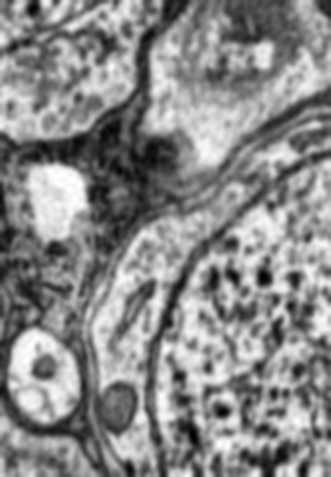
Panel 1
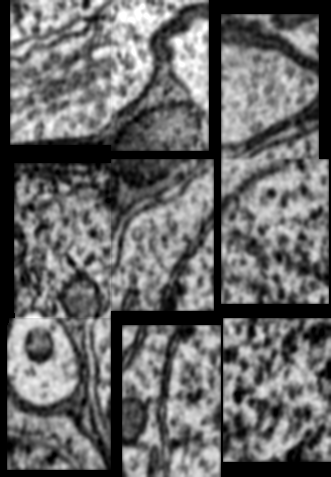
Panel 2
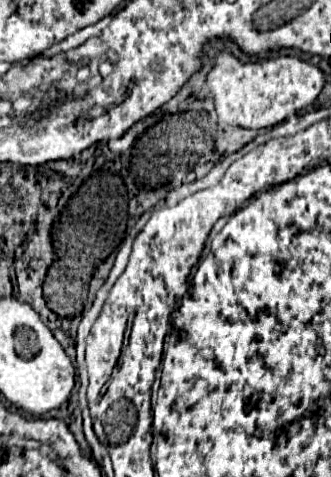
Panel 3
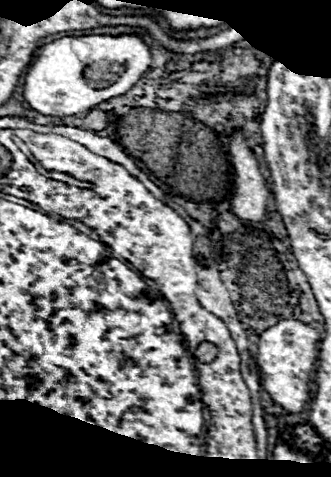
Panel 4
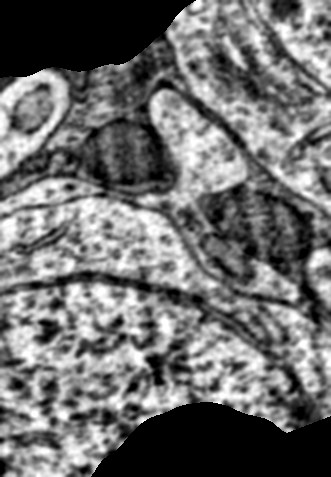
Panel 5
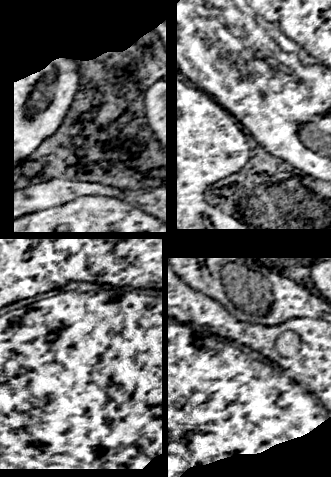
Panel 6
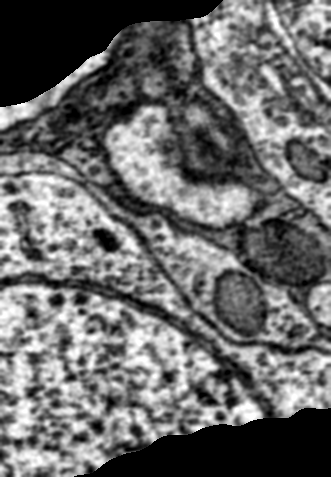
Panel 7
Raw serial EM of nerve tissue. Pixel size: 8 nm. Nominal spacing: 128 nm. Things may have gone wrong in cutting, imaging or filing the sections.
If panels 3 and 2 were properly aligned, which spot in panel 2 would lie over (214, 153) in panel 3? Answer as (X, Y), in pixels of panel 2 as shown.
(201, 144)

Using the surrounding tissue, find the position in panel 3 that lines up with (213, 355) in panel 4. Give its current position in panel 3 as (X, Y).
(271, 170)

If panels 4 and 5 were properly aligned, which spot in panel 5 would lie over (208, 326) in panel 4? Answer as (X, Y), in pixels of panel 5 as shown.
(248, 290)

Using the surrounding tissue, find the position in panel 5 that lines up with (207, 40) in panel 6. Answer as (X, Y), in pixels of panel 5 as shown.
(219, 54)

